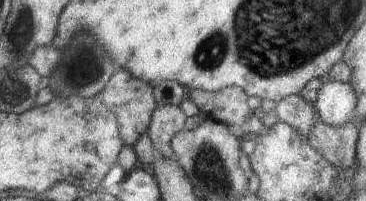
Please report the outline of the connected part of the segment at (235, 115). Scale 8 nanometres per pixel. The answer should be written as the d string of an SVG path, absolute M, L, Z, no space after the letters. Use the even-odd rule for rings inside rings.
M227 86L216 92L188 89L187 98L211 120L226 125L243 125L252 110L248 105L249 96L237 86Z

